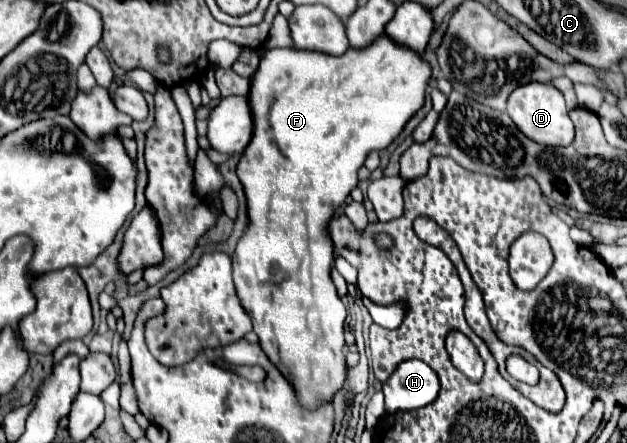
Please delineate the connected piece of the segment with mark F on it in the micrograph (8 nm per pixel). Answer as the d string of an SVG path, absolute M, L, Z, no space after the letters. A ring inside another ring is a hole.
M386 32L382 36L378 36L372 44L368 44L366 48L348 48L342 56L330 56L330 54L322 54L322 52L296 50L296 48L266 48L264 58L260 60L260 66L252 78L252 88L250 88L248 96L250 96L250 104L254 108L254 136L252 136L252 142L248 144L246 152L242 154L242 158L238 162L238 168L236 168L236 174L238 174L240 182L244 184L250 224L248 224L244 236L240 238L238 248L232 256L234 286L236 286L238 298L246 310L246 314L250 316L250 320L254 324L254 332L260 340L264 354L280 370L280 374L290 382L290 386L296 392L298 404L308 408L308 410L316 410L318 406L332 402L332 398L344 386L346 370L348 370L346 358L344 358L346 306L342 304L340 296L336 294L334 282L330 278L330 268L334 264L334 256L332 256L332 240L326 234L326 226L328 226L334 210L338 206L342 206L346 196L352 192L352 188L356 188L356 184L358 184L356 172L358 172L358 166L364 164L366 156L374 150L380 152L380 150L388 148L398 138L398 134L404 130L406 122L424 106L430 78L432 78L430 64L412 48L396 44L394 40L390 40L390 36Z

